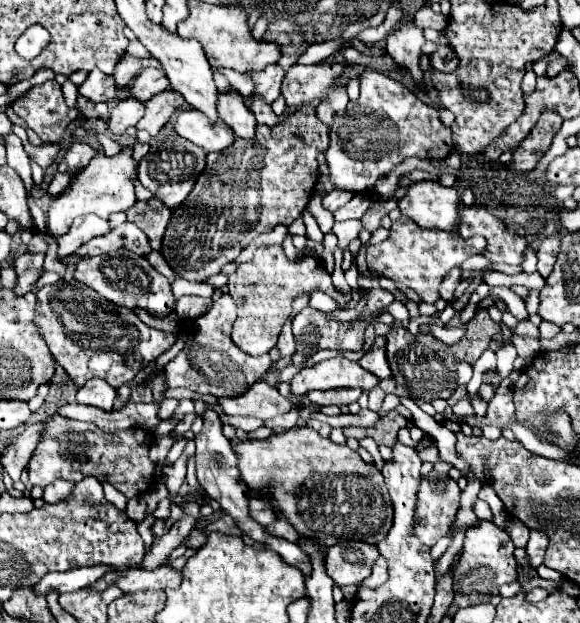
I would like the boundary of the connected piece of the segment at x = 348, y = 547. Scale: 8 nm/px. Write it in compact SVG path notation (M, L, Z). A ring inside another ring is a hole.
M365 541L337 543L327 549L325 569L337 585L359 585L371 575L371 567L379 557L377 545Z

